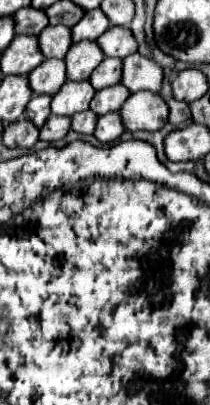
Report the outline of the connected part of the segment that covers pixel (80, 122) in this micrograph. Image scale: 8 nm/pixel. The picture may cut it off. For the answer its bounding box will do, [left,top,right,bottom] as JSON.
[72,111,96,135]

